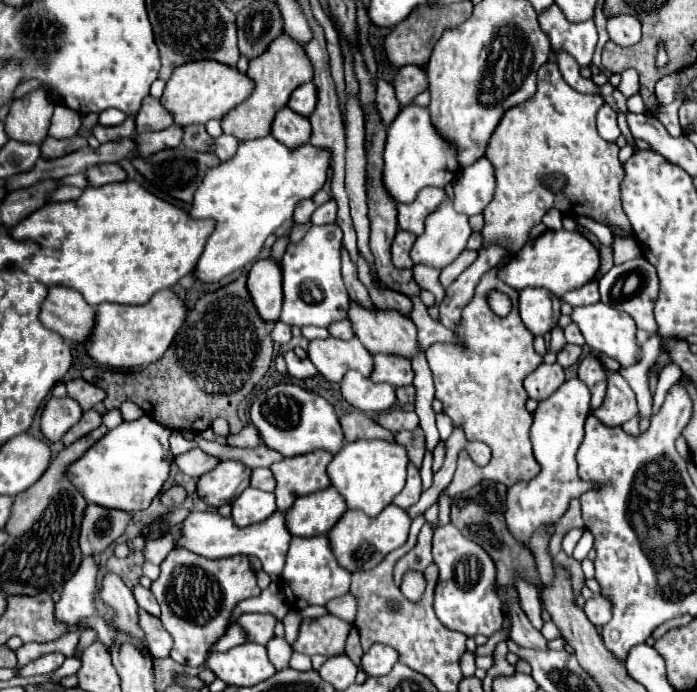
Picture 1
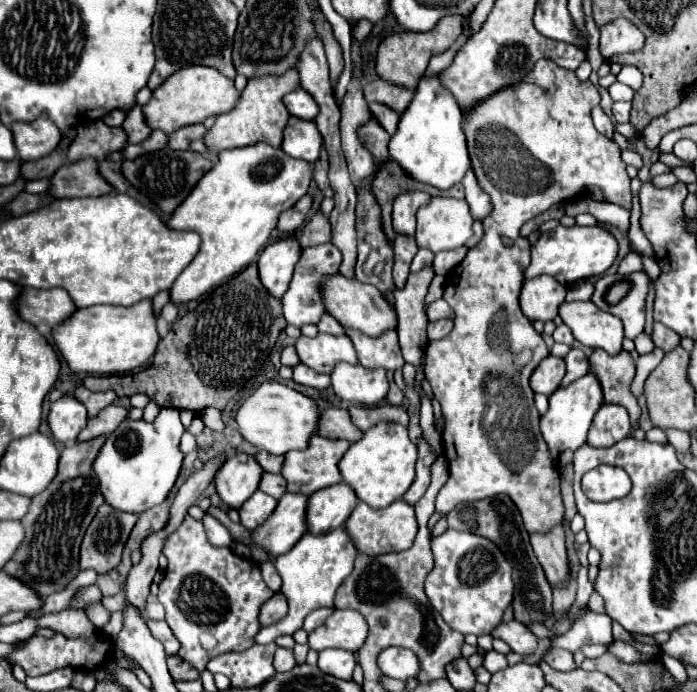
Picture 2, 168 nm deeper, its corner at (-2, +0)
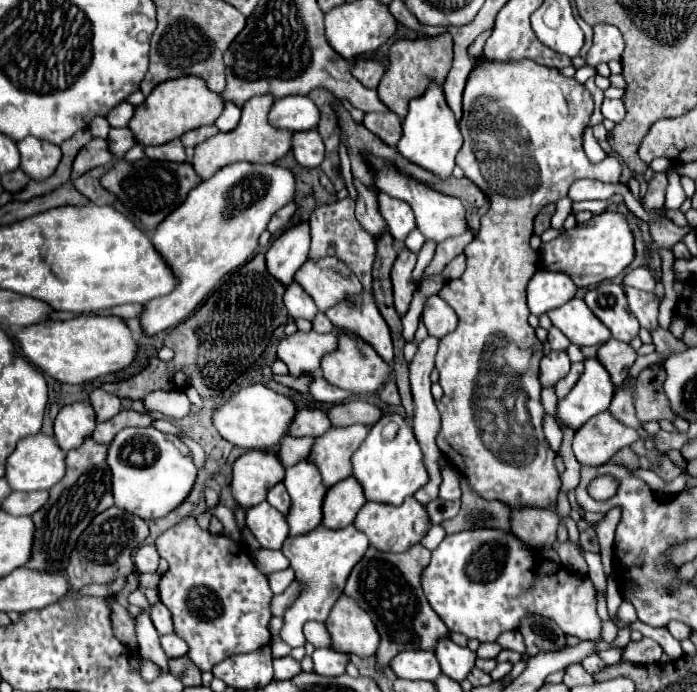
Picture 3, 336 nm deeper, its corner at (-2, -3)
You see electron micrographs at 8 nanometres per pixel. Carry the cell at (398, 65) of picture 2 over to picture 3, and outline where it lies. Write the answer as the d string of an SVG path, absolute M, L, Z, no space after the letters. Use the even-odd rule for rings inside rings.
M442 34L438 38L416 38L416 40L398 40L390 46L390 66L386 74L382 76L378 84L378 96L386 108L390 108L400 118L406 116L408 102L416 96L420 96L430 80L436 80L436 84L444 84L450 68L452 68L452 38L450 34Z

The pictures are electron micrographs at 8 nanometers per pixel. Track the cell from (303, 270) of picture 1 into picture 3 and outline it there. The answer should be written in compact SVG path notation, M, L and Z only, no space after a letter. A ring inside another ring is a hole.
M292 282L288 288L286 288L286 294L284 294L284 304L288 308L288 314L292 318L308 318L312 320L318 312L314 300L304 292L304 288L300 288L300 284Z

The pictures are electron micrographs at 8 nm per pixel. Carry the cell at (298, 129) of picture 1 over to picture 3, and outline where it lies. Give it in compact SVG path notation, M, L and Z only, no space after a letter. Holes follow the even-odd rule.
M316 130L296 132L294 138L294 156L304 168L318 168L324 160L324 142Z

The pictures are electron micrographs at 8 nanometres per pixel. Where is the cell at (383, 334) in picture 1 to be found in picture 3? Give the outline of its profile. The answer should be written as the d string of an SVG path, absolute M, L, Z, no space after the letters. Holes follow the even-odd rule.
M324 256L316 262L308 258L306 264L296 272L294 280L312 296L320 312L340 304L346 294L362 292L362 284L352 270L334 256Z

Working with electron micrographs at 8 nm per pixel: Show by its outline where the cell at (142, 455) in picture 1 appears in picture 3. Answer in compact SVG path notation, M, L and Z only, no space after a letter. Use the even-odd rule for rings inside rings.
M124 428L116 434L108 450L108 466L112 470L112 492L118 508L132 512L144 520L156 520L178 508L194 488L198 468L192 462L188 446L176 436L162 434L160 430L148 428ZM132 462L154 462L138 468Z

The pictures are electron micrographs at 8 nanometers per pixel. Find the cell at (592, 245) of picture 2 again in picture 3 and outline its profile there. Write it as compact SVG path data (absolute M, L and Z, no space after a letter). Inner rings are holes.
M604 210L602 214L592 216L586 224L578 224L572 230L564 230L558 238L548 244L542 244L540 248L542 268L566 272L580 288L616 278L632 264L634 254L634 236L628 218L618 210ZM558 266L564 266L568 270L558 270Z

